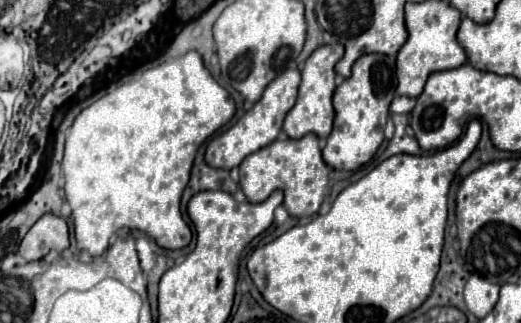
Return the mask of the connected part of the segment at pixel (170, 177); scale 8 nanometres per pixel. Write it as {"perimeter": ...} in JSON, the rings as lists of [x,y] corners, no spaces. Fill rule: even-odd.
{"perimeter":[[[188,52],[180,58],[174,58],[170,62],[164,62],[160,64],[158,68],[152,68],[152,70],[146,70],[138,80],[134,82],[128,82],[120,88],[116,88],[114,92],[106,94],[104,98],[96,100],[92,106],[88,106],[86,110],[82,110],[74,124],[70,126],[68,130],[68,136],[66,136],[66,150],[64,150],[64,160],[62,160],[62,172],[64,172],[64,192],[66,192],[66,200],[72,208],[72,218],[74,218],[74,234],[76,234],[76,244],[80,250],[86,250],[90,256],[102,256],[108,248],[108,242],[112,238],[112,234],[124,226],[128,228],[138,228],[142,232],[146,232],[148,236],[152,236],[156,240],[158,246],[162,248],[170,248],[170,250],[176,250],[176,248],[184,248],[190,244],[190,238],[192,238],[192,230],[190,226],[182,220],[182,212],[180,212],[180,198],[182,198],[182,192],[190,180],[190,170],[192,170],[192,164],[194,164],[194,158],[196,158],[196,152],[198,148],[216,132],[220,130],[230,118],[234,116],[234,102],[230,98],[230,94],[212,78],[212,74],[208,72],[208,68],[204,66],[204,60],[198,52]]]}

